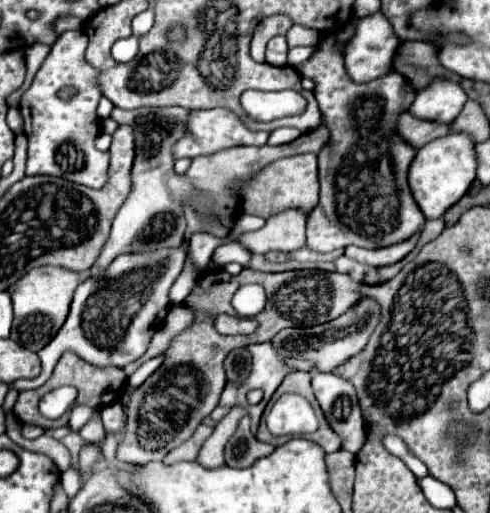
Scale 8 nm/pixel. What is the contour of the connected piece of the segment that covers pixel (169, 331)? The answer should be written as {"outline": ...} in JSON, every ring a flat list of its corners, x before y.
{"outline":[[178,304,171,306,170,309,167,317,163,321,164,324,162,324,162,328,158,328,156,334,153,335,152,344,149,344,144,356,124,368,126,374,134,374,136,368,138,368,142,362,157,357,161,355,162,352,166,352,166,348,170,346,170,342,172,342,178,334,182,334,186,328,190,328,190,326,196,322,196,312,194,312,194,308,190,308,190,306,186,306,186,304]]}

